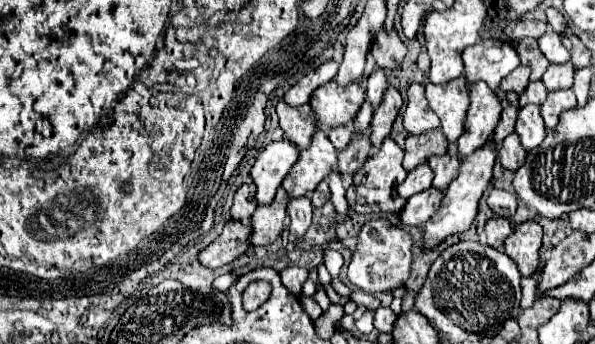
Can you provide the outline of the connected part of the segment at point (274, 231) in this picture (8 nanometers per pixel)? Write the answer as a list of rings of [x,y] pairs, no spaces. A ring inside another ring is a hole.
[[[283,188],[277,190],[275,200],[269,206],[257,206],[251,216],[251,246],[267,246],[279,238],[283,232],[283,224],[287,218],[287,202],[289,196]]]

